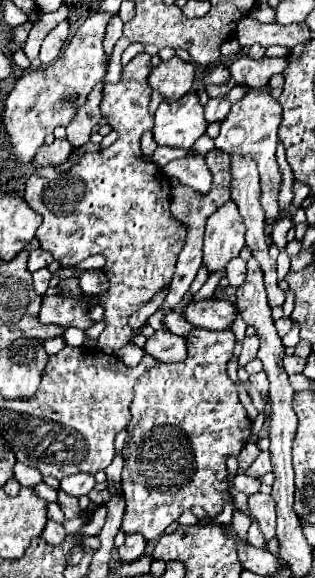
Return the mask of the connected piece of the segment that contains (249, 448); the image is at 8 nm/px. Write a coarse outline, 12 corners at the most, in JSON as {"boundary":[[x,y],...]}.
{"boundary":[[248,442],[240,454],[240,468],[246,470],[260,454],[258,446]]}

